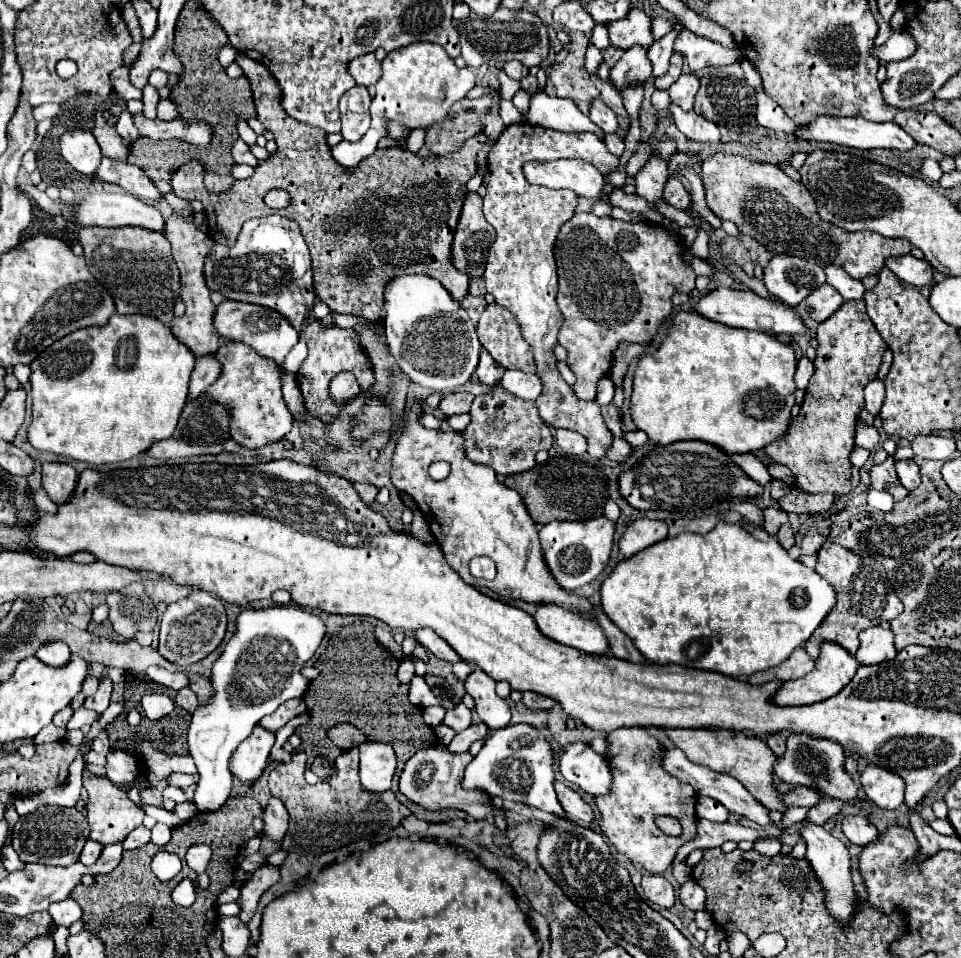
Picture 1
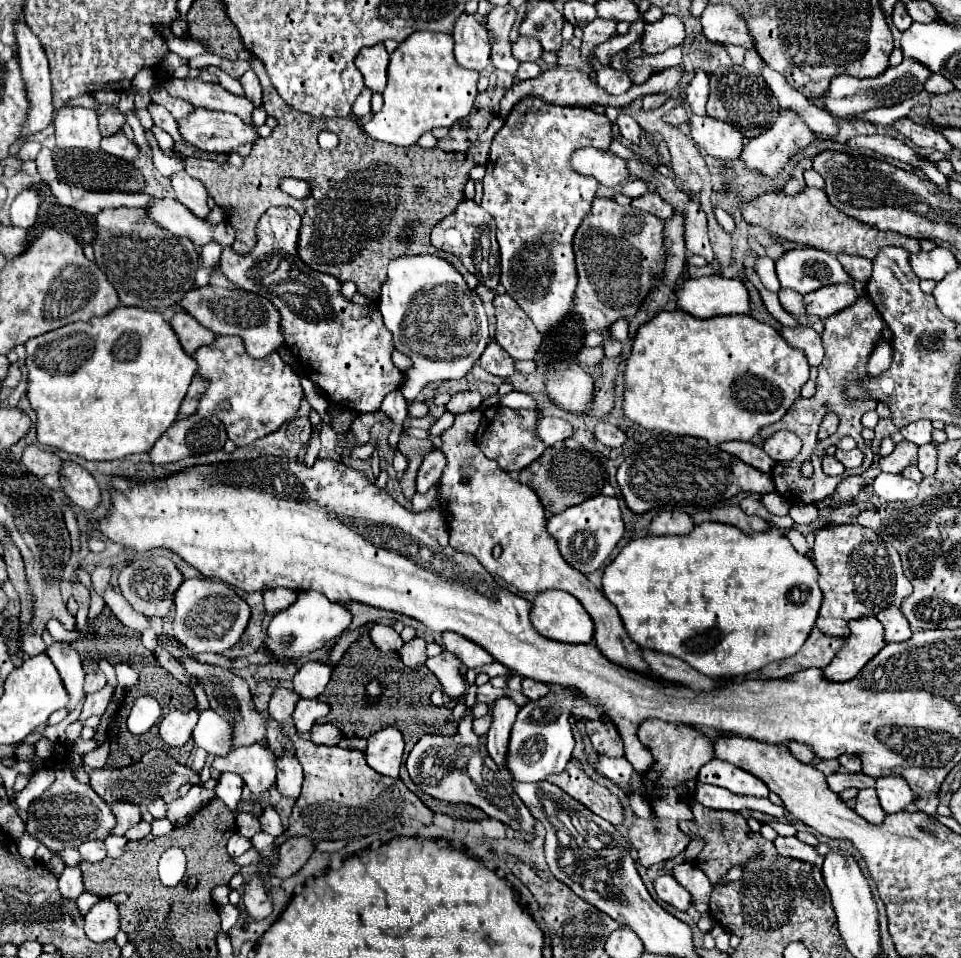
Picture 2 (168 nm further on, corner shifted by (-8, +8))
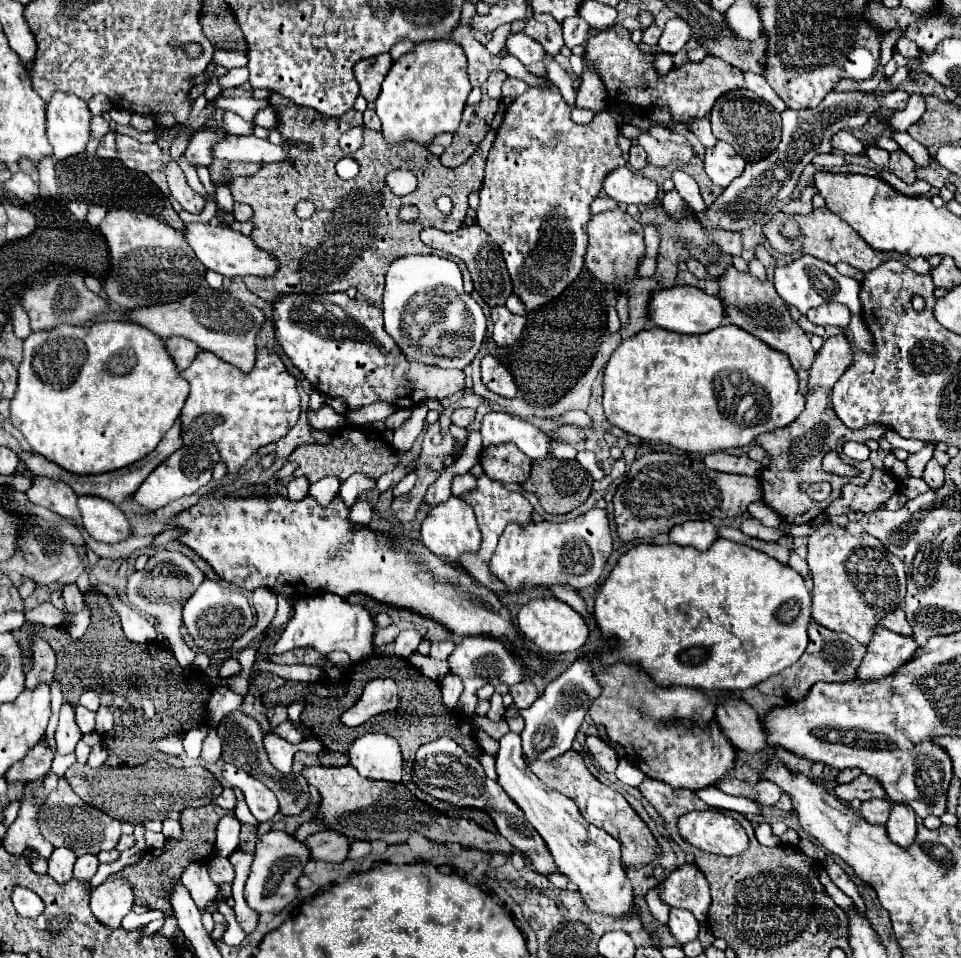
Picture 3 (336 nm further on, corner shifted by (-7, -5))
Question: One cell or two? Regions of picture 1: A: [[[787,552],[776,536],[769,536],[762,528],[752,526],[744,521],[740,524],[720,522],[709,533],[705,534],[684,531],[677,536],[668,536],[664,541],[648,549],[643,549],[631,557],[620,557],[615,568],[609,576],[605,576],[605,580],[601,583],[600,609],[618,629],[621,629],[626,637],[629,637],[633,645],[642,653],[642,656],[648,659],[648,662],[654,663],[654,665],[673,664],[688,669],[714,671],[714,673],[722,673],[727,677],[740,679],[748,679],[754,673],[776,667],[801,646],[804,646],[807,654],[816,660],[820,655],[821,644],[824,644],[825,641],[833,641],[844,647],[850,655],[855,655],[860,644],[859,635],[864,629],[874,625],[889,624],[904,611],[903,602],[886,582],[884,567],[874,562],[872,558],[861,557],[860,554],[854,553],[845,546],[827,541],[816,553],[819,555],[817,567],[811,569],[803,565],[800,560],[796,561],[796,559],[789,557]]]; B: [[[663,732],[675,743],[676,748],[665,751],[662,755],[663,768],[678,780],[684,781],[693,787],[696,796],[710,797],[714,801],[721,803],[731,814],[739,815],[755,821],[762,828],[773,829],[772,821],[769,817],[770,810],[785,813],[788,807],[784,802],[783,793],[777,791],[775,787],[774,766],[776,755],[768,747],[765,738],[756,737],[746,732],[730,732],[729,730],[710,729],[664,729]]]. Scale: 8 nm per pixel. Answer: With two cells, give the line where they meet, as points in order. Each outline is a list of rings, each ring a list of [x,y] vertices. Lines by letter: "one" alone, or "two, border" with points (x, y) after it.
A: two, border (813, 570), (820, 574), (833, 589), (835, 601), (804, 645)
B: two, border (676, 748), (693, 762), (730, 774), (769, 810)

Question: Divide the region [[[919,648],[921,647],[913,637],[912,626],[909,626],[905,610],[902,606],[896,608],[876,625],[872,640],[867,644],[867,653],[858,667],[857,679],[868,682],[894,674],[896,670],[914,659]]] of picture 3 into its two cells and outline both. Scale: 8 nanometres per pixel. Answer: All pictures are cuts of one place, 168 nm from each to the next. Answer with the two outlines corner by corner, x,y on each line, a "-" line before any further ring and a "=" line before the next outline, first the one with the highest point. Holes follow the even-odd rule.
903,607
896,608
878,622
879,626
902,635
913,635
912,626
909,626
=
876,625
872,640
867,644
867,653
864,655
860,667
858,667
857,679
868,682
894,674
896,670
914,659
914,655
916,655
916,651
919,648
921,647
913,635
897,634
897,632

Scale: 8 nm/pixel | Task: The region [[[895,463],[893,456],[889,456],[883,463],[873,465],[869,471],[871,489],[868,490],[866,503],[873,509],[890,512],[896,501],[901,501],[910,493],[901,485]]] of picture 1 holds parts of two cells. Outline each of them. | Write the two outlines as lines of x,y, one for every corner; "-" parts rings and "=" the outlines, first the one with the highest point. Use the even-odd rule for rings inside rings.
889,456
883,463
873,465
869,475
871,476
871,488
889,491
896,502
907,497
910,491
904,485
901,485
896,473
895,463
893,456
=
871,488
867,493
867,502
873,509
890,512
895,506
893,495
889,491

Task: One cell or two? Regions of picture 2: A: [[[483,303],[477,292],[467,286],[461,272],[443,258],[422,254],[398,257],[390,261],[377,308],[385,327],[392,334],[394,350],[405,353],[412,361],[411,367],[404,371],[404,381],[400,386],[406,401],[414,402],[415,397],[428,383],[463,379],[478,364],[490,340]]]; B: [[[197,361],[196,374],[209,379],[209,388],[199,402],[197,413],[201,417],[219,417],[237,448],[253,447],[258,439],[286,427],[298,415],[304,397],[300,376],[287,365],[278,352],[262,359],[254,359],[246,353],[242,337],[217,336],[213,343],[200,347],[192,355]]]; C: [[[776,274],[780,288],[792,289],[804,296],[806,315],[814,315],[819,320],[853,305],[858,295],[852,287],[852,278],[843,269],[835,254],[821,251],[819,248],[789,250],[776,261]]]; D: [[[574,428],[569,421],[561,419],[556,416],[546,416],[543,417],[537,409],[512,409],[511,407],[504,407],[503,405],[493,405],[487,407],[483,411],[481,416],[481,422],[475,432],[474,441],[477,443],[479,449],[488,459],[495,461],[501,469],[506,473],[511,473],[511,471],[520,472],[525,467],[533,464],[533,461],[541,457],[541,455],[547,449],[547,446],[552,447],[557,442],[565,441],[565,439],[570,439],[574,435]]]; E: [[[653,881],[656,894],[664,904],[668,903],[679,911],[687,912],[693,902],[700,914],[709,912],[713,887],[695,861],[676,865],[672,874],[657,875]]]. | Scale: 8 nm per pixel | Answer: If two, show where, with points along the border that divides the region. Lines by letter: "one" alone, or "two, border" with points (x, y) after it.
A: one
B: one
C: two, border (850, 283), (827, 284), (808, 292), (804, 296)
D: two, border (542, 416), (537, 421), (534, 430), (536, 436), (548, 445)
E: two, border (672, 874), (691, 896), (692, 901)

